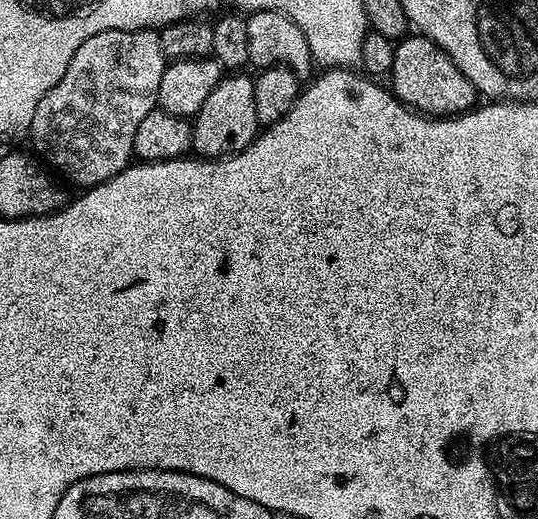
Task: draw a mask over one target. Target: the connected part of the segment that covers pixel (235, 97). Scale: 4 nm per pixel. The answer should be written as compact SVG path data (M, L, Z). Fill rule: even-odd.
M233 71L222 76L221 82L203 99L193 123L192 152L201 159L229 157L246 149L259 136L259 122L255 111L254 78L245 71Z

